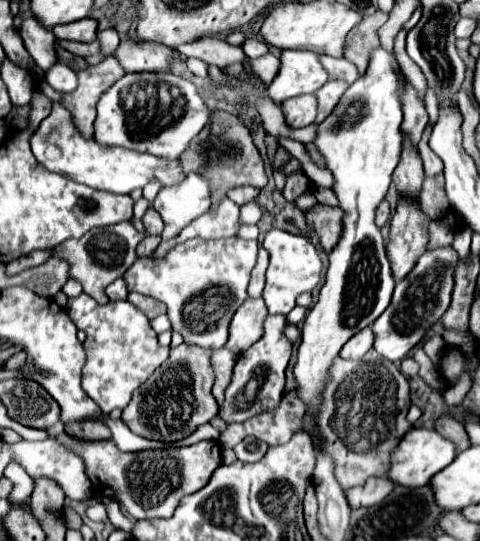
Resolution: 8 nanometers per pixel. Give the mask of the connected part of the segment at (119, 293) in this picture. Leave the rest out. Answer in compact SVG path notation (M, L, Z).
M123 278L109 284L109 288L105 288L105 294L109 296L109 300L125 300L127 298L127 286L125 286Z

